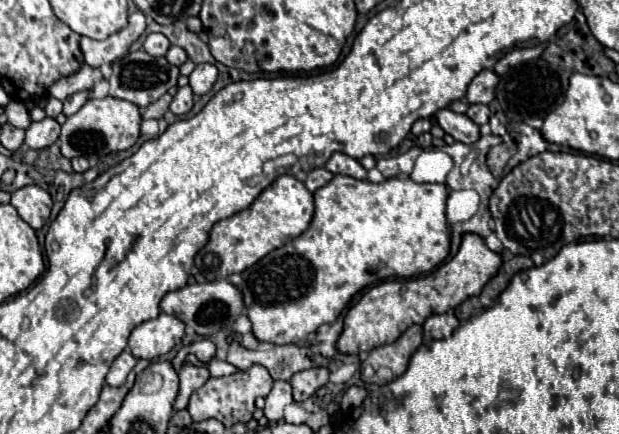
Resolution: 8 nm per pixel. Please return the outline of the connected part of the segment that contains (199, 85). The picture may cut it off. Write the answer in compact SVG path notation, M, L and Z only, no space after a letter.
M197 64L189 76L189 84L195 94L207 94L217 80L217 68L213 64Z

